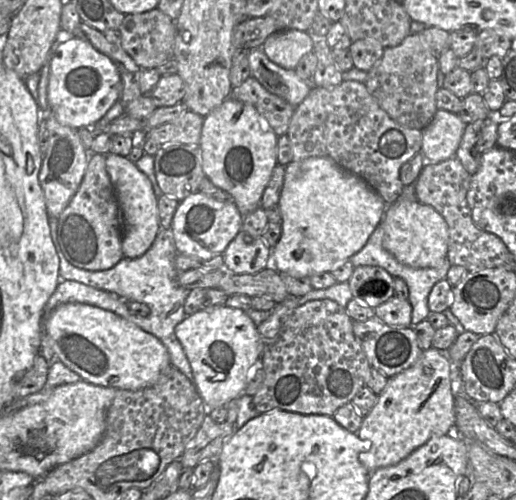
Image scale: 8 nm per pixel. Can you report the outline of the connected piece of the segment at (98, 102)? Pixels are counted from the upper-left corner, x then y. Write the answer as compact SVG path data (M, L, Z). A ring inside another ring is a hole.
M77 37L58 43L50 60L48 102L60 124L73 129L93 127L120 100L120 93L120 72L109 57Z

